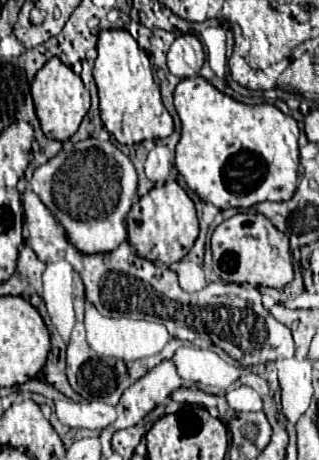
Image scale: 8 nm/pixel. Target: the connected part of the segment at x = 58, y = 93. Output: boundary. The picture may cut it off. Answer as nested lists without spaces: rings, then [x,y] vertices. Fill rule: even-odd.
[[[52,57],[34,77],[32,81],[32,99],[36,107],[36,115],[40,127],[48,139],[68,141],[80,127],[82,117],[90,107],[90,93],[84,87],[80,75],[76,75],[70,67],[66,67],[58,57]]]

